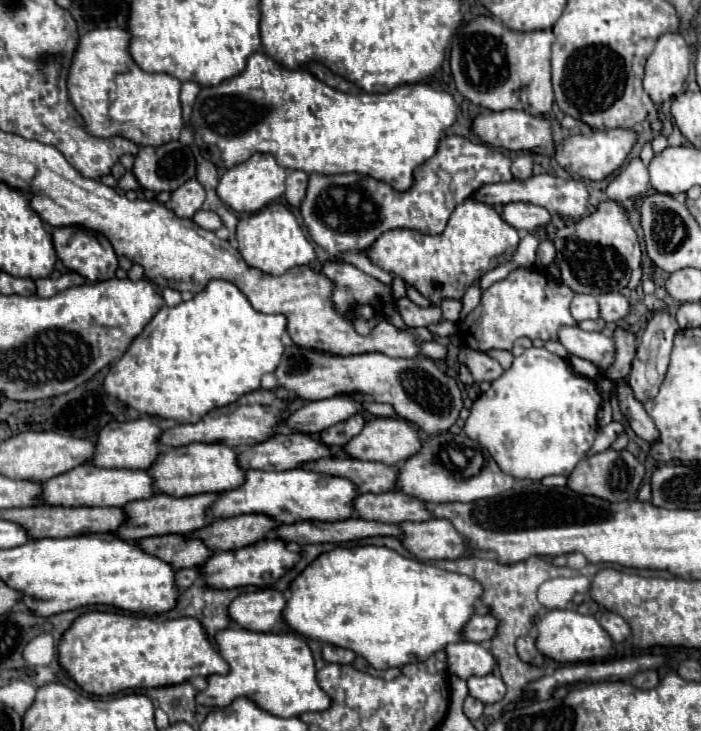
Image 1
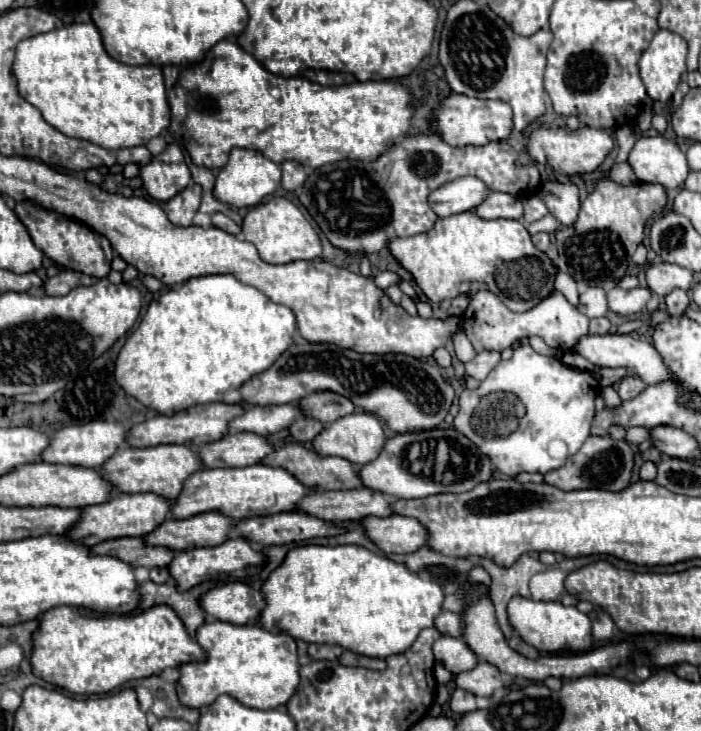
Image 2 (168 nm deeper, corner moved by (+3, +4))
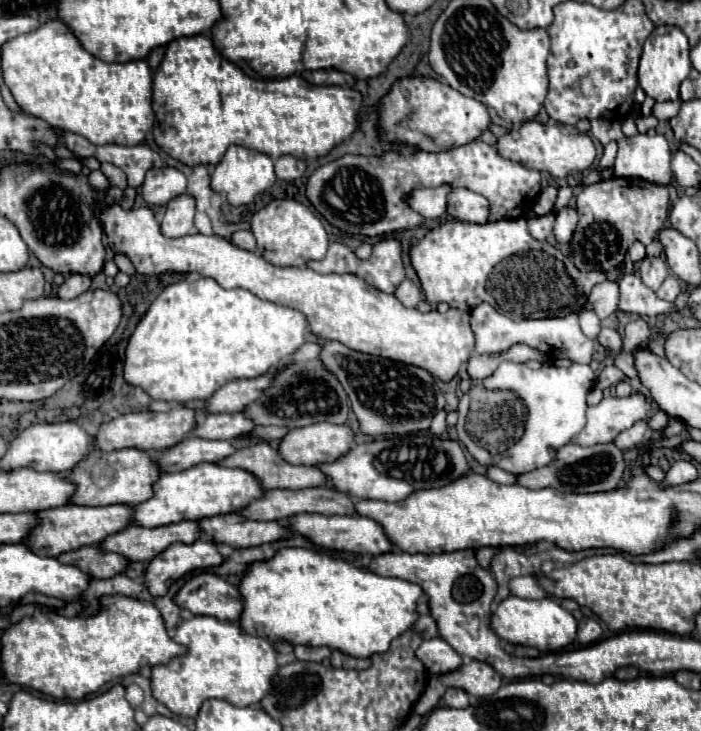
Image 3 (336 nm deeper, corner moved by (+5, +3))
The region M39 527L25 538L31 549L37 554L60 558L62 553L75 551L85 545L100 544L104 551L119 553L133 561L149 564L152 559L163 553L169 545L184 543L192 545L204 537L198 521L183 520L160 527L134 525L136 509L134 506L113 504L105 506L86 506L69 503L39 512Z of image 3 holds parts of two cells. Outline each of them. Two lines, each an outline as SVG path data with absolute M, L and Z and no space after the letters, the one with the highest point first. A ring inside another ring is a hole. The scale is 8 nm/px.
M69 503L39 512L39 527L25 538L31 549L37 554L60 558L62 553L75 551L85 545L100 544L107 537L115 535L134 524L136 509L134 506L113 504L105 506L86 506Z
M186 519L160 527L132 524L129 528L104 539L100 546L104 551L124 555L131 562L143 561L149 564L169 545L174 543L192 545L202 537L204 536L198 521Z

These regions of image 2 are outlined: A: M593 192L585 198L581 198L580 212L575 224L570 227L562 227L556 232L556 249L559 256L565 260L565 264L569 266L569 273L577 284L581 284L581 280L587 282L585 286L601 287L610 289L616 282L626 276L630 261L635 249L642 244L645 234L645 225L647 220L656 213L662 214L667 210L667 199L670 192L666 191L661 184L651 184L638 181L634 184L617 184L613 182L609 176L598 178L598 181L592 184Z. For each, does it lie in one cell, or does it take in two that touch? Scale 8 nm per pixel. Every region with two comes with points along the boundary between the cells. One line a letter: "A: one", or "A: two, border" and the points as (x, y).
A: one

